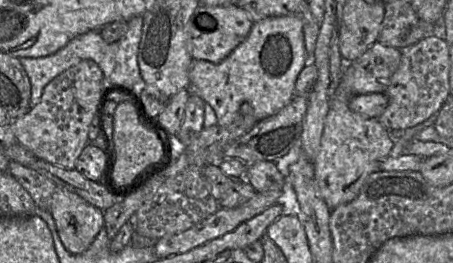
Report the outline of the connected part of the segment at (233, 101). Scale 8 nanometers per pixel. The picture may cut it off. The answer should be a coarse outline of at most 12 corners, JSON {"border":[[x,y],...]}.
{"border":[[302,21],[254,22],[220,63],[193,59],[190,89],[219,126],[243,103],[261,121],[295,96]]}

